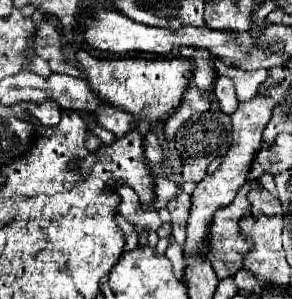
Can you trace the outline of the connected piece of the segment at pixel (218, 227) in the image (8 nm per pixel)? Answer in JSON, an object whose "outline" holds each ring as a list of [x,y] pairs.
{"outline":[[[246,183],[228,207],[216,211],[210,225],[212,249],[208,253],[208,261],[212,263],[218,279],[232,277],[238,269],[242,269],[244,253],[250,251],[252,247],[250,245],[252,241],[240,235],[240,229],[238,229],[238,219],[246,215],[250,209],[250,203],[246,199],[248,189],[250,187]]]}

